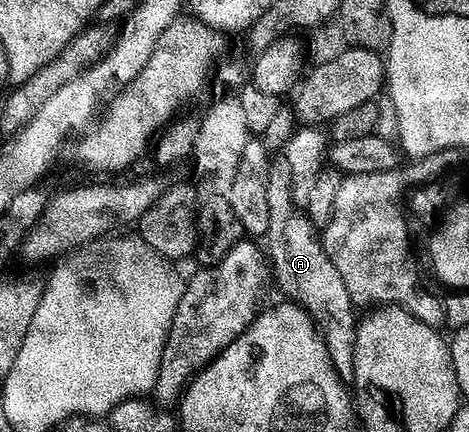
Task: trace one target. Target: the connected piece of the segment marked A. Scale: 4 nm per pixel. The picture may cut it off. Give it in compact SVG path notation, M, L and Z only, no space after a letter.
M283 152L270 155L267 182L267 206L270 223L265 235L265 248L270 260L274 283L281 288L288 301L293 301L316 323L341 381L352 383L354 376L354 344L357 339L359 320L353 304L340 279L335 264L327 256L324 241L308 215L297 205L291 188L291 164Z

